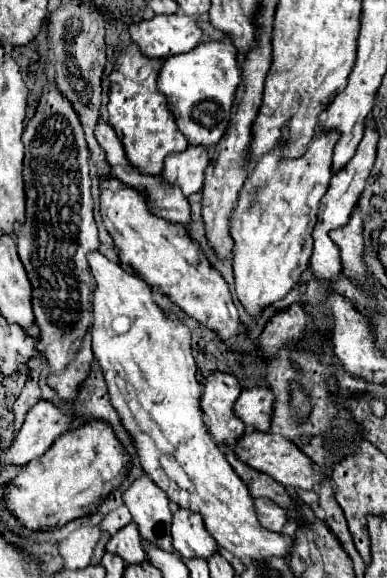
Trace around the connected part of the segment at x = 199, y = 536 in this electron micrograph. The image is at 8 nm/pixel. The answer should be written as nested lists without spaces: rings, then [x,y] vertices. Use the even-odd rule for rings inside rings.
[[[178,508],[172,518],[172,540],[174,548],[188,558],[210,558],[218,548],[216,540],[204,530],[204,522],[200,522],[200,514],[192,514],[192,510]]]

